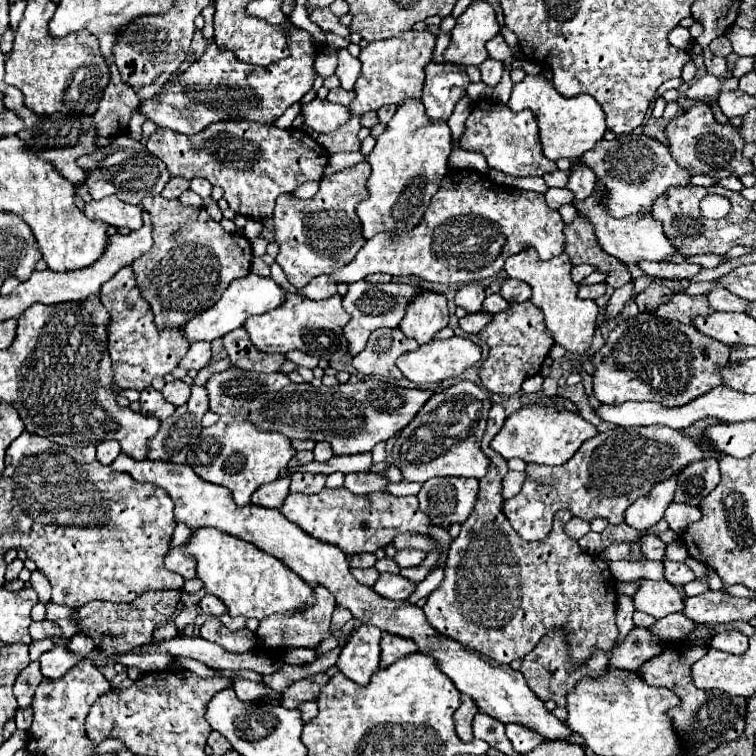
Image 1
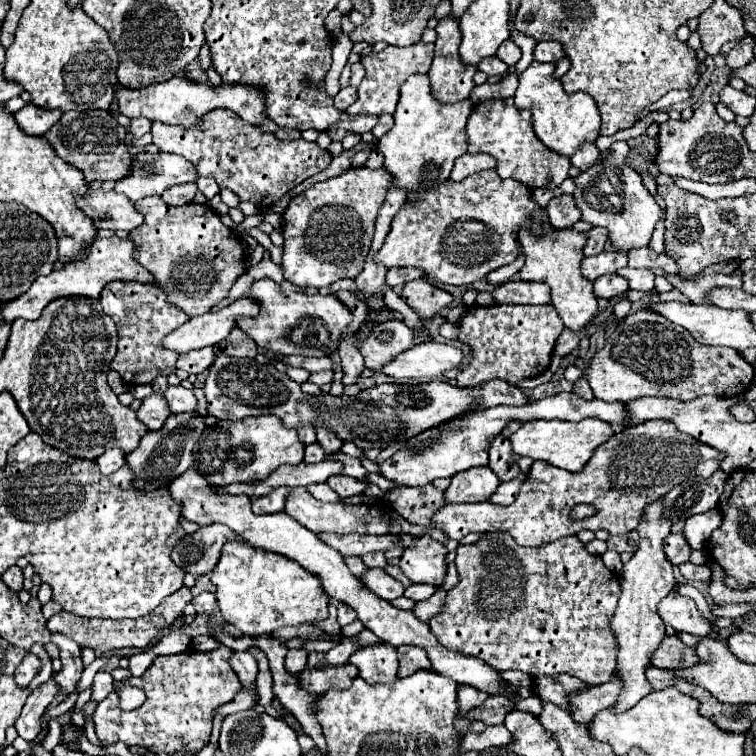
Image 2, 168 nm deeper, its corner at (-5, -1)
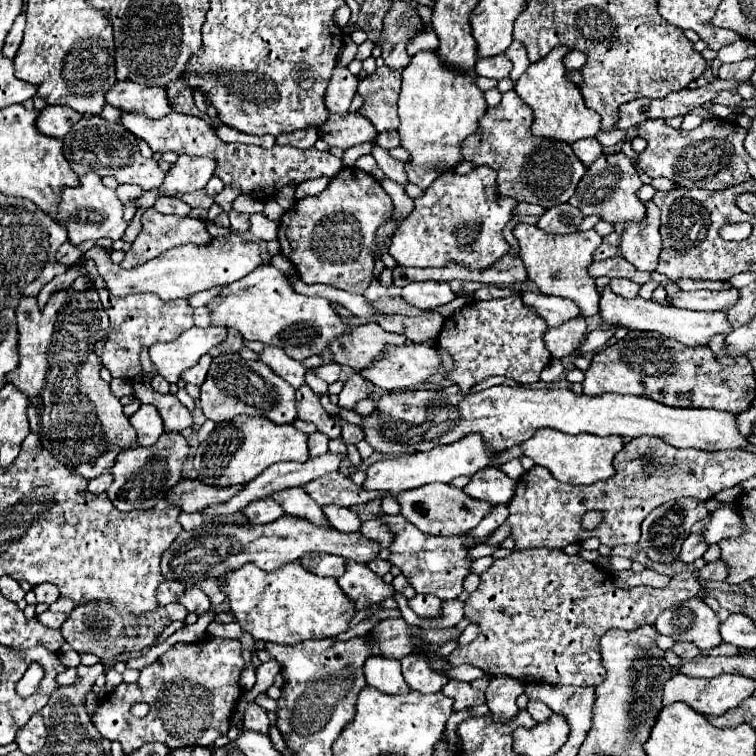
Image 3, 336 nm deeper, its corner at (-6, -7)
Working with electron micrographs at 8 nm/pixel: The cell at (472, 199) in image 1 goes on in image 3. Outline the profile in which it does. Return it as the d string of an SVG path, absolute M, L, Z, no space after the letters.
M477 167L469 175L447 171L437 177L423 195L413 201L413 211L401 221L391 239L389 255L401 267L463 265L465 269L483 271L495 265L511 251L503 229L507 221L513 219L513 209L517 207L513 197L499 195L495 179L491 167Z

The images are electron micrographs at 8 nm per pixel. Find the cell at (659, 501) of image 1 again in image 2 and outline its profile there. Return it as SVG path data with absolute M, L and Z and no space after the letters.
M654 501L650 503L650 507L646 507L646 519L642 519L638 533L640 533L640 545L634 557L622 569L622 575L620 575L622 595L620 595L616 613L612 615L612 621L610 621L612 633L616 637L616 645L618 645L616 675L620 675L622 679L622 691L618 695L618 701L614 703L616 713L628 711L652 691L652 685L646 679L646 669L652 665L652 655L666 635L664 633L666 625L656 613L656 605L664 595L668 595L674 589L674 581L676 581L672 575L672 563L664 553L664 539L670 533L670 521L666 521L666 517L662 515L660 501Z

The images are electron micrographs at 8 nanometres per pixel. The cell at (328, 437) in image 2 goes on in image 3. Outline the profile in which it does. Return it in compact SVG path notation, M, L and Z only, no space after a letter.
M309 385L297 389L297 415L299 419L317 425L317 431L325 433L329 439L341 437L341 427L329 419L329 415L319 403L319 397L309 389Z

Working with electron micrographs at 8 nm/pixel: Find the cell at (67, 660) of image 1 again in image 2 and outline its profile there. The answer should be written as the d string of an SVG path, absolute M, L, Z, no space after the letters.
M50 679L48 683L44 683L38 691L34 691L30 695L30 699L26 701L24 709L22 709L22 715L18 717L16 721L16 729L18 729L18 735L26 741L34 741L36 735L40 733L40 719L46 711L46 707L54 701L54 679Z

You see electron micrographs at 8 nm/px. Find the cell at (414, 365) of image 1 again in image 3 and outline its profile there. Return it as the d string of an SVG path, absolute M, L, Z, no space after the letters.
M411 345L389 347L381 361L371 369L361 371L373 385L385 391L411 389L419 383L425 383L431 375L441 369L441 353L429 345Z

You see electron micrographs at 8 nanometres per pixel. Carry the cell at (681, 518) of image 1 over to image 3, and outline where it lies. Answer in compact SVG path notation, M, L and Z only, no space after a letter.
M721 503L711 513L701 535L707 541L707 545L713 545L713 543L719 543L721 539L737 537L741 531L743 531L743 527L741 527L741 519L739 519L739 513L735 511L735 507L731 503Z

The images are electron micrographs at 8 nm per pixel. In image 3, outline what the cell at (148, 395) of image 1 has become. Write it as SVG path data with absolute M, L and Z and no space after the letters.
M141 405L139 411L129 417L129 421L137 431L139 445L149 447L157 443L159 435L163 433L163 421L159 421L159 413L153 405Z

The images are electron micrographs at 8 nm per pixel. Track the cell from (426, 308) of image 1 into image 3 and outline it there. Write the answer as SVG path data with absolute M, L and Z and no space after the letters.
M425 281L425 283L409 283L403 287L403 299L409 305L415 305L425 311L435 311L441 305L447 305L455 299L455 293L447 283L437 281Z

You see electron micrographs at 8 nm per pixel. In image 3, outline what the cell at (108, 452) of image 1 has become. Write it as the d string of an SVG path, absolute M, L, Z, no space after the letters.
M103 473L103 475L95 477L95 479L91 479L87 489L89 489L89 493L93 493L93 495L99 495L99 493L105 493L105 491L107 491L107 487L111 485L111 481L113 481L111 473Z

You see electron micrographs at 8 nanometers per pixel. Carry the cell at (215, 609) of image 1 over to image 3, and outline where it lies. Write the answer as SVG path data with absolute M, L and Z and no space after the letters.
M189 587L177 601L179 601L183 607L187 607L187 611L197 613L197 615L207 613L209 607L211 607L209 597L207 597L201 589L197 589L197 587Z

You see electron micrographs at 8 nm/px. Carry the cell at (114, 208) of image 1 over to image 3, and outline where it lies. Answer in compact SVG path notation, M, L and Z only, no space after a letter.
M85 173L79 187L63 189L57 221L69 231L69 241L73 245L79 245L83 241L97 241L101 237L111 237L115 241L121 239L127 229L127 221L123 219L123 203L117 199L113 189L101 183L101 177L95 173Z

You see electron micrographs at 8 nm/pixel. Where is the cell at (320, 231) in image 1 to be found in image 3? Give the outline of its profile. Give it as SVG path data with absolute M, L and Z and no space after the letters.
M357 167L341 169L321 191L313 197L299 199L283 217L279 225L281 255L285 255L301 281L325 283L349 293L363 293L375 279L373 247L377 227L393 213L393 201L375 177Z

